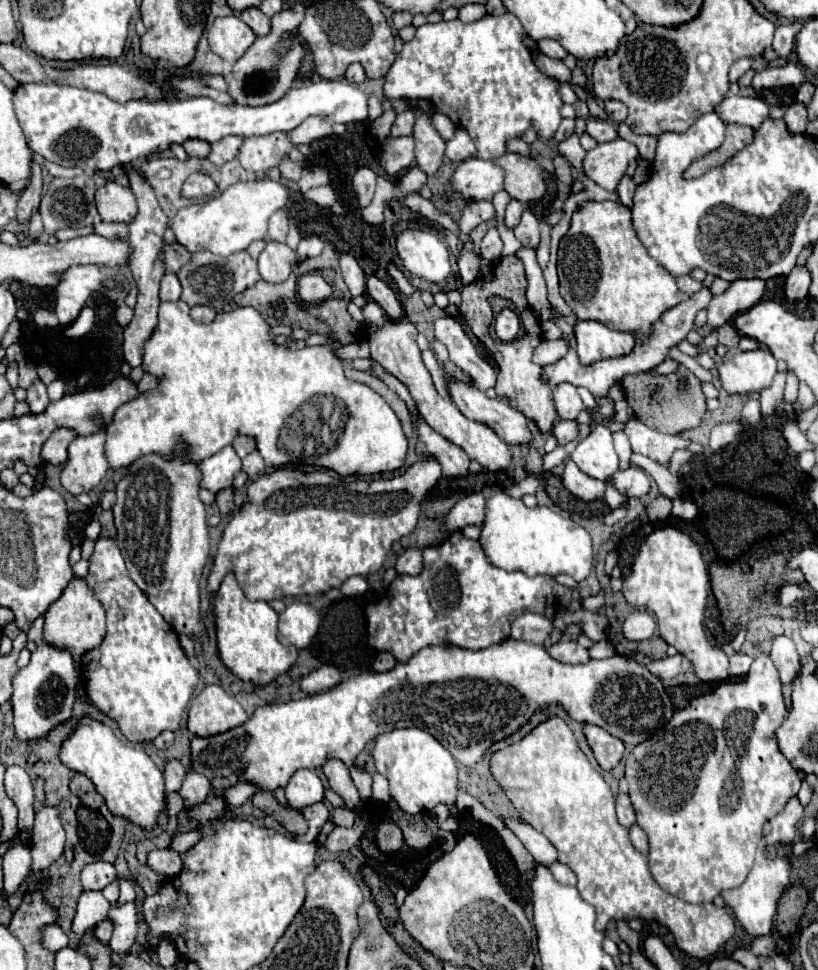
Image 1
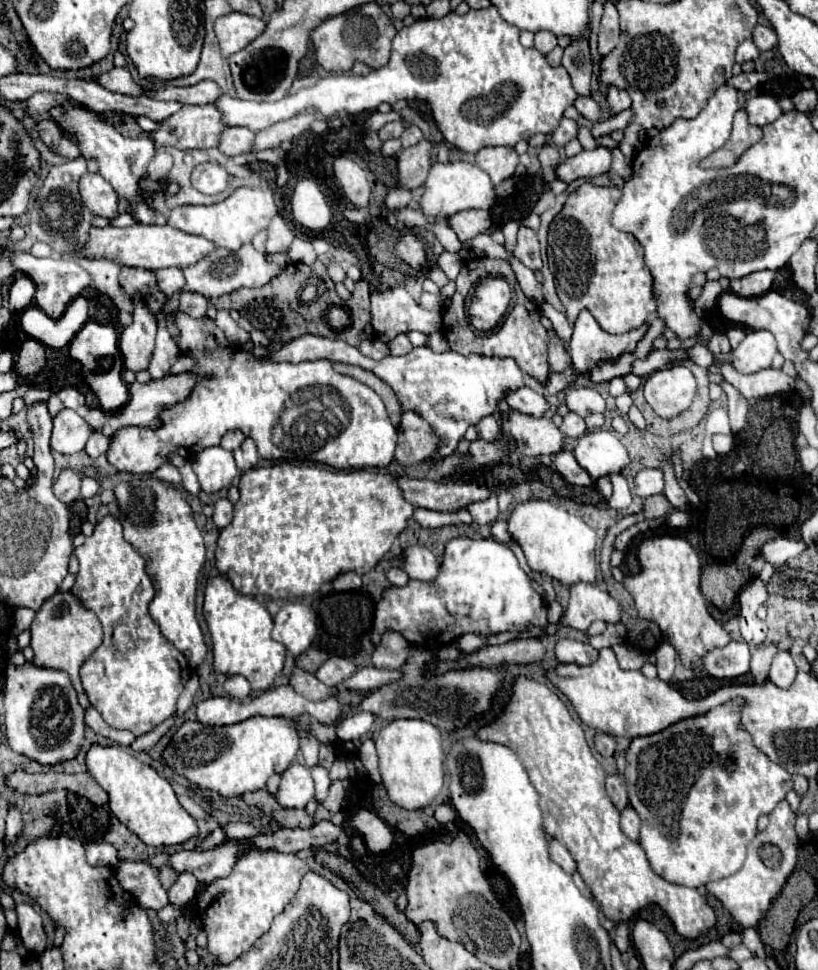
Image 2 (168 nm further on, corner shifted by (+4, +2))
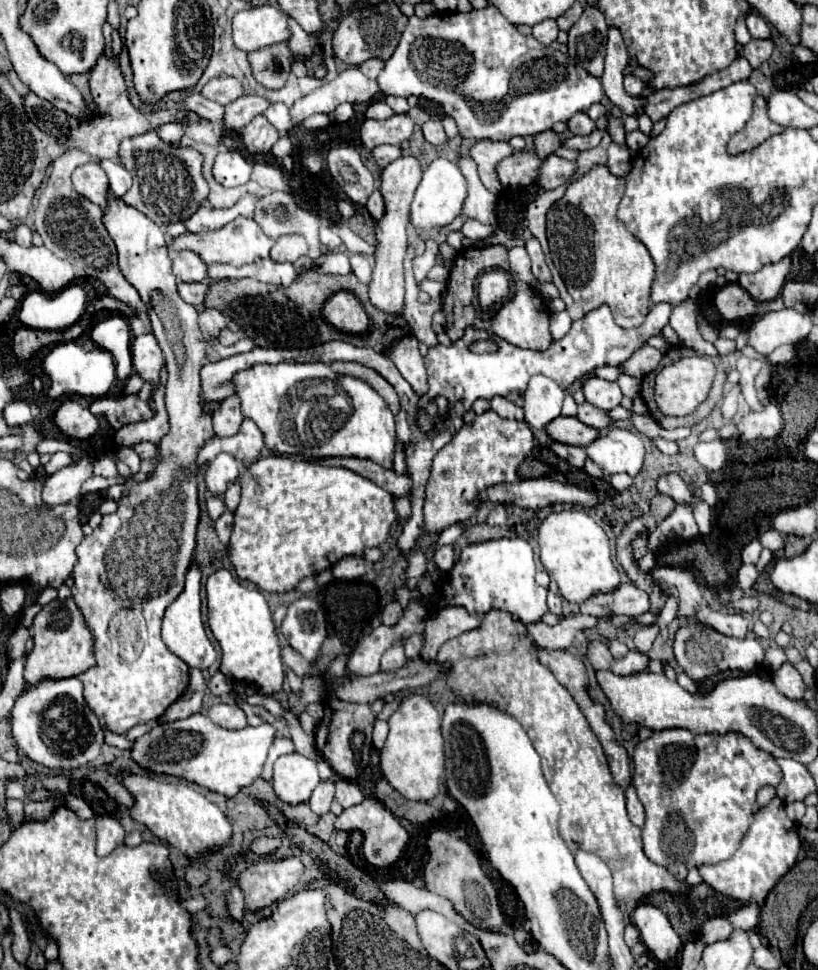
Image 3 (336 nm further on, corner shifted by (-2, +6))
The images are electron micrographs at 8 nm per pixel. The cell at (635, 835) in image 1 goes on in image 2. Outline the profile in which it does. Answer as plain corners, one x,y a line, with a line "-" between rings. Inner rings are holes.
629,806
621,812
621,830
627,838
631,838
633,842
637,842
639,838
639,828
641,828
641,820
637,816
637,812

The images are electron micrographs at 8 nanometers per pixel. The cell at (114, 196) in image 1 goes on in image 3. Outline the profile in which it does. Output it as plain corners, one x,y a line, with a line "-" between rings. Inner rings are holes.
87,162
79,168
75,168
75,172
71,174
71,182
73,182
73,188
83,198
105,208
105,198
107,198
107,192
109,192
109,178
99,164

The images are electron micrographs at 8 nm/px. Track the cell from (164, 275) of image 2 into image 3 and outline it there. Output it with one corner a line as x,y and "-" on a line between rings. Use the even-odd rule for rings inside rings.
181,250
173,256
173,272
183,282
203,282
207,268
209,266
201,260
201,256
191,250

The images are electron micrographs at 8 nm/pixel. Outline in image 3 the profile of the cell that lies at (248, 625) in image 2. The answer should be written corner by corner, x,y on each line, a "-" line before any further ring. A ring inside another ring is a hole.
217,570
207,580
207,600
209,600
209,626
215,640
221,646
221,672
245,684
255,684
261,696
273,696
283,686
283,664
281,646
271,620
271,610
267,600
259,590
251,590
239,584
229,570

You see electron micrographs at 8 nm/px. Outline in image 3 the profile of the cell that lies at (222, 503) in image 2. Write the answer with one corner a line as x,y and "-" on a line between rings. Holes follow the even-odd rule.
229,510
215,522
215,530
217,530
223,546
229,546
229,536
231,536
231,530
233,530
233,514

